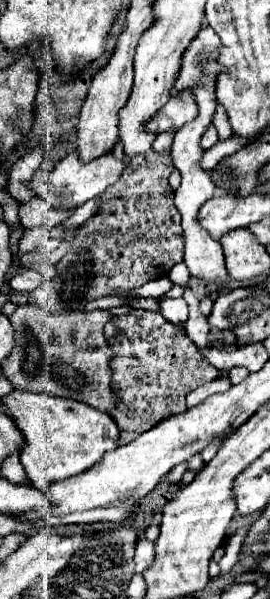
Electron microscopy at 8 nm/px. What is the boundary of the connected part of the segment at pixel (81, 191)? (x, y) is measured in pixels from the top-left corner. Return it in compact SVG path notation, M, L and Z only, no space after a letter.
M78 151L66 155L52 171L52 185L56 193L70 193L70 201L64 207L80 207L84 201L102 195L106 187L114 185L126 163L130 159L116 159L112 153L106 153L90 163L78 161Z

